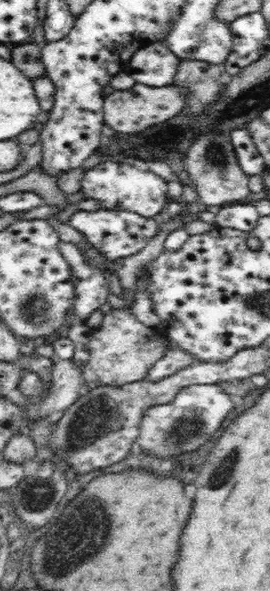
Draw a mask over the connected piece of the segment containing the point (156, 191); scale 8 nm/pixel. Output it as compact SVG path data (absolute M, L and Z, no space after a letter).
M108 159L85 171L84 180L80 181L80 190L84 192L84 199L100 200L102 209L122 208L143 216L159 216L161 219L164 218L164 209L170 200L167 193L168 185L164 178L134 162L113 162Z

